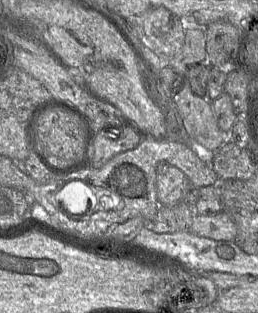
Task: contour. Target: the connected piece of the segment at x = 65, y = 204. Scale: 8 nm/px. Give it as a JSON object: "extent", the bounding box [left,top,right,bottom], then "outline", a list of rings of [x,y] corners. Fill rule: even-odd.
{"extent":[49,180,96,220],"outline":[[[80,180],[67,182],[63,187],[49,193],[50,203],[73,220],[83,220],[95,209],[96,194],[93,187]]]}

